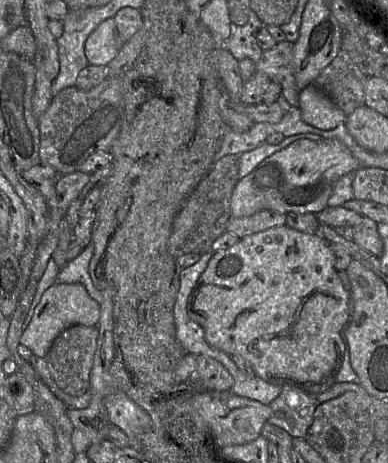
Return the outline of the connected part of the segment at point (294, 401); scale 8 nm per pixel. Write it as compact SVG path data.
M335 382L321 393L309 393L298 387L284 385L280 395L269 406L274 413L283 412L285 418L272 416L268 422L284 429L293 438L305 439L313 423L315 409L348 391L367 394L361 384L351 382Z

